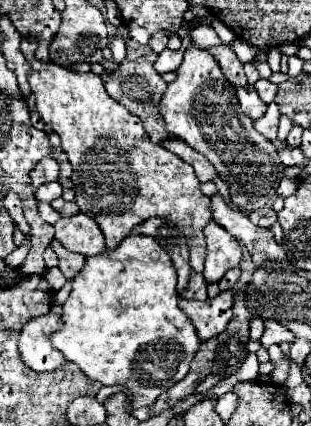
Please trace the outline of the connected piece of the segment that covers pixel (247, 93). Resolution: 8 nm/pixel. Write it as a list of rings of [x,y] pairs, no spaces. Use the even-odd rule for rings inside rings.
[[[253,86],[237,88],[237,98],[239,98],[243,114],[247,114],[253,120],[261,118],[265,114],[265,110],[267,110],[267,104],[259,98],[259,94],[257,94],[257,90]]]

